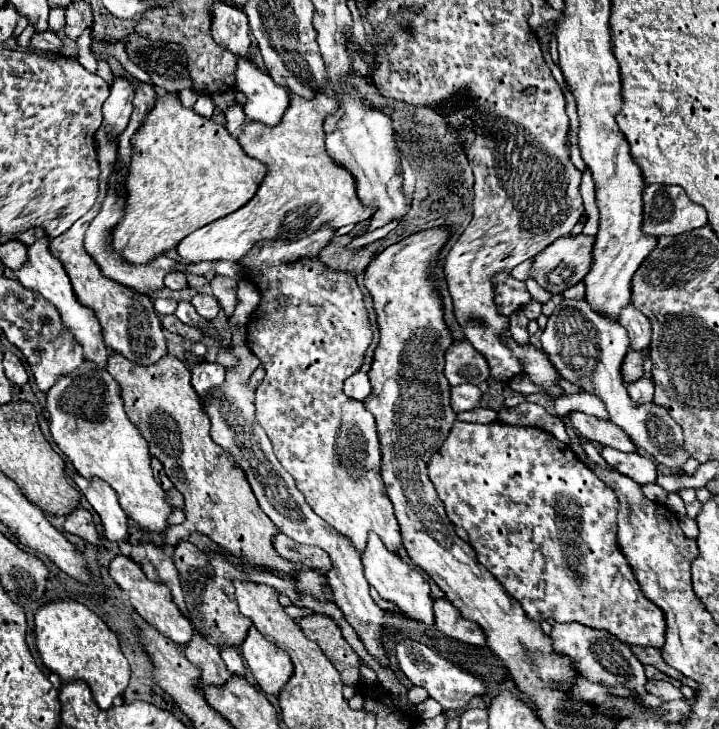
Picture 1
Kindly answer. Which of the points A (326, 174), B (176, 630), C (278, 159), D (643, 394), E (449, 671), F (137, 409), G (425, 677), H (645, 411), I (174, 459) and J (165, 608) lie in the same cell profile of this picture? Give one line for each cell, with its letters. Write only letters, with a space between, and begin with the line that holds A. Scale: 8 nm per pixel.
A C
B J
D
E G
F I
H

